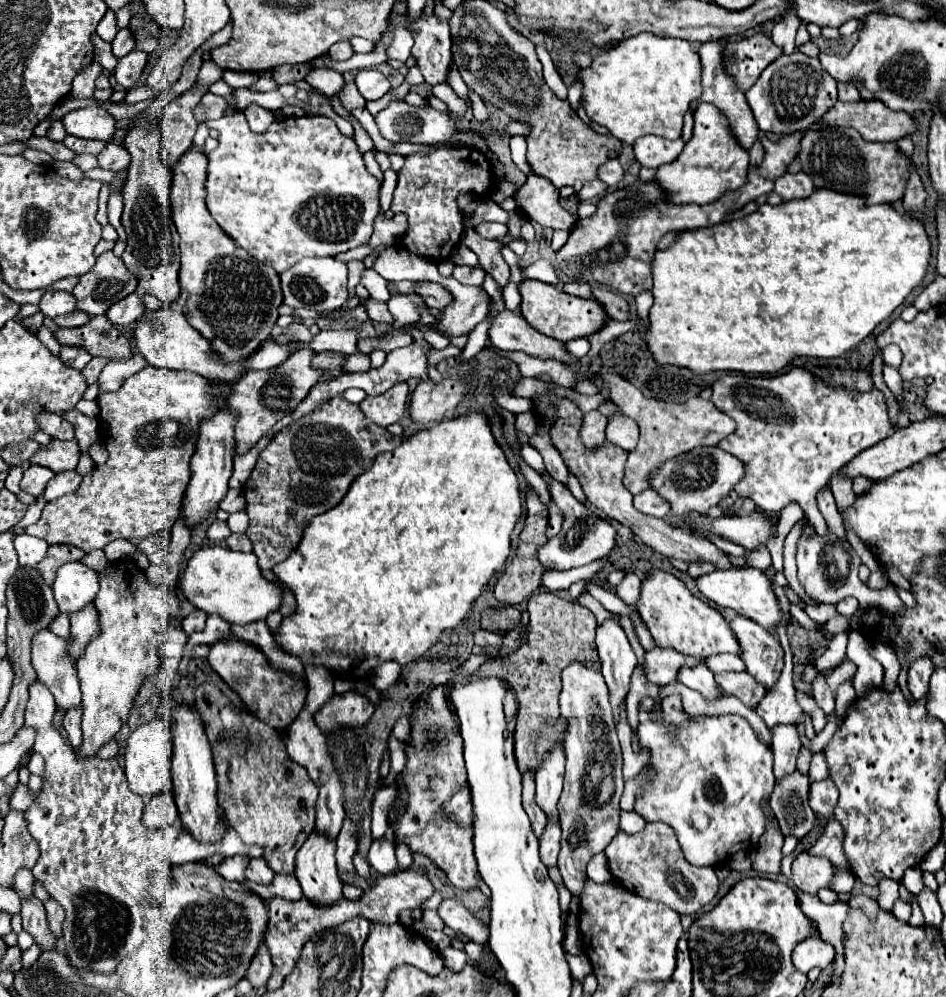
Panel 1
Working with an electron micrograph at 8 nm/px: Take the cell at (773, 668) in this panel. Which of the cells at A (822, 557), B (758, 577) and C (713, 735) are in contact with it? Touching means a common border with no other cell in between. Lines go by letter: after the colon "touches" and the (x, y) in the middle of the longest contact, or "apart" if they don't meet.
A: apart
B: touches (757, 623)
C: apart

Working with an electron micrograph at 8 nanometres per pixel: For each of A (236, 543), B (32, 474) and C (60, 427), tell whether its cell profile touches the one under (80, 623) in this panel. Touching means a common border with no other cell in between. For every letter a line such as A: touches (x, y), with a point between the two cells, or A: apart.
A: apart
B: apart
C: apart

